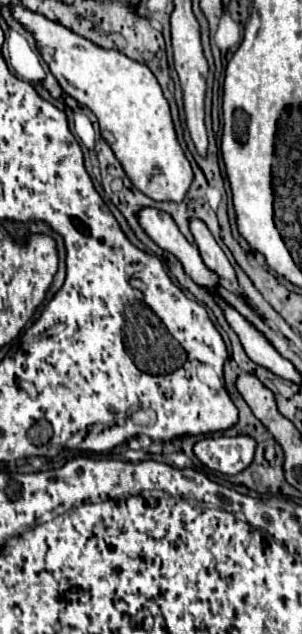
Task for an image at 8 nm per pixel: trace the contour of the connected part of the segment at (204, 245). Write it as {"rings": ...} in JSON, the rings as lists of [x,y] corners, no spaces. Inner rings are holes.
{"rings":[[[189,218],[189,230],[195,238],[195,244],[199,246],[199,252],[201,252],[201,258],[205,260],[205,266],[209,270],[213,270],[223,282],[235,282],[235,270],[233,266],[229,264],[225,252],[217,246],[213,234],[209,232],[209,228],[205,226],[203,220],[197,220],[197,218]]]}

